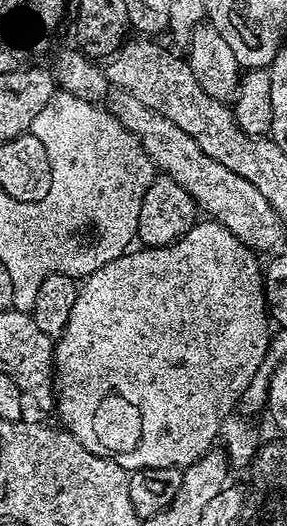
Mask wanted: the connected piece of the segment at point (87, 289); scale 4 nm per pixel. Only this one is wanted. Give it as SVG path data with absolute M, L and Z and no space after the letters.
M201 220L170 246L137 248L91 272L80 283L70 319L67 320L65 330L56 339L53 351L55 410L56 413L61 413L60 425L86 450L100 458L115 460L130 472L143 468L184 468L214 449L224 418L238 409L237 401L248 392L249 385L256 380L257 373L269 354L271 315L265 301L263 262L257 258L260 257L243 245L226 226L220 226L212 220Z

